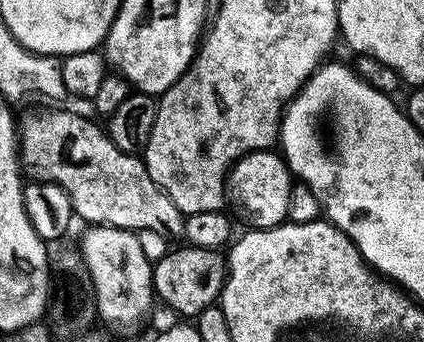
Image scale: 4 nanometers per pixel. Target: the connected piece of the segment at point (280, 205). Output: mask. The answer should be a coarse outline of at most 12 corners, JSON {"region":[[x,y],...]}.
{"region":[[277,152],[245,153],[226,175],[250,229],[288,218],[292,174]]}

